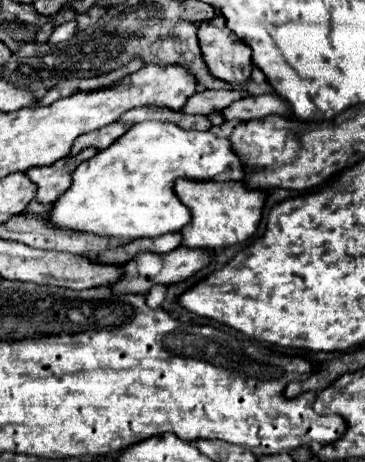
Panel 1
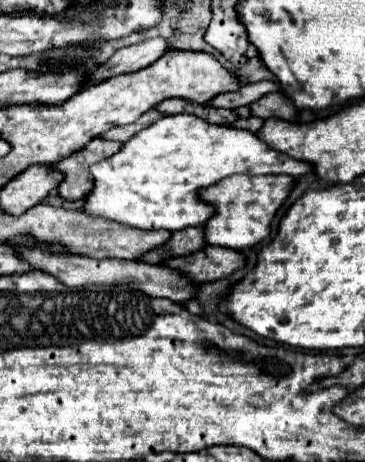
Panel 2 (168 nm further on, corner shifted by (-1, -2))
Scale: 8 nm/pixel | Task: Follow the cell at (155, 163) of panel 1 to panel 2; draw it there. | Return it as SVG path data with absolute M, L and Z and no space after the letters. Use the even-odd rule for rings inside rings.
M175 114L143 128L121 152L91 166L95 188L87 196L85 214L103 216L141 230L183 230L185 226L203 226L215 208L199 198L199 190L233 174L263 176L289 174L305 176L311 172L309 162L289 158L249 132L233 126L209 124L195 114Z

